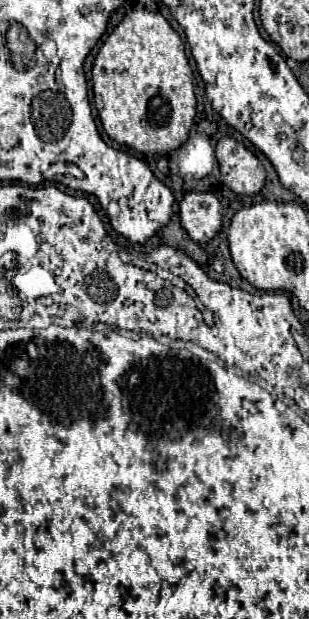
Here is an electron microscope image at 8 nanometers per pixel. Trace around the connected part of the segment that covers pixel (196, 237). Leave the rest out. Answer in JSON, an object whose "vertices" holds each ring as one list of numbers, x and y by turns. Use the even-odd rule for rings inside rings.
{"vertices":[[188,191,180,201,180,221,192,241,210,241,222,225,220,201,210,191]]}

